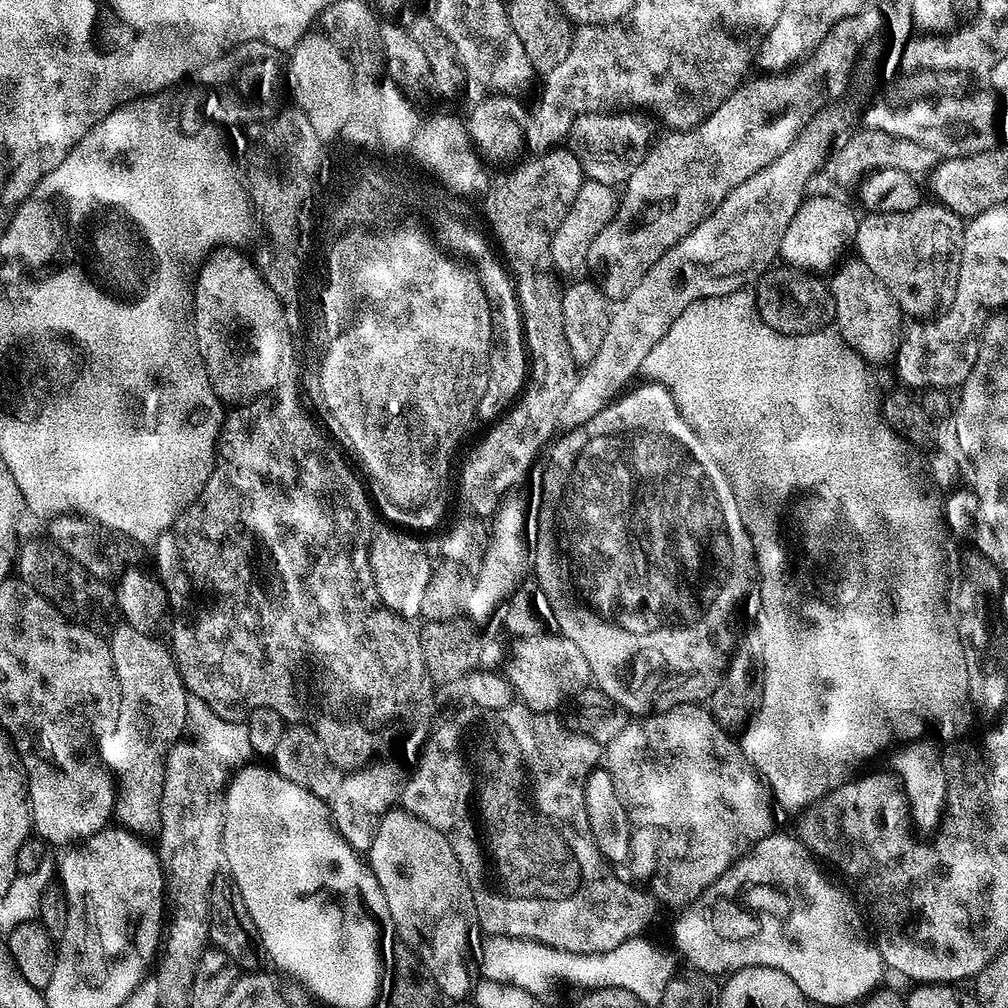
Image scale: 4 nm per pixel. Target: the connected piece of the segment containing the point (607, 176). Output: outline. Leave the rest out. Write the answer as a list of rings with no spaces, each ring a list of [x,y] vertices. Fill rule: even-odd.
[[[588,112],[572,121],[570,150],[578,158],[587,179],[620,186],[628,181],[654,143],[651,123],[653,121],[644,114]]]

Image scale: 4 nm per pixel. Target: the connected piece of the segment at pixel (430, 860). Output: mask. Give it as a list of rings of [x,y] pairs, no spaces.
[[[388,810],[376,821],[366,849],[366,864],[382,890],[395,935],[416,953],[441,997],[460,1000],[465,995],[465,999],[474,988],[468,969],[470,916],[464,913],[466,885],[444,835],[409,812]]]

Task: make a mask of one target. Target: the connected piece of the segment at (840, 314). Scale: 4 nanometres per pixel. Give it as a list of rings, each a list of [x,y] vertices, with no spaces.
[[[859,258],[851,259],[845,259],[830,276],[836,311],[835,331],[839,332],[841,338],[855,348],[858,355],[869,365],[880,364],[883,360],[891,361],[895,357],[902,335],[901,310],[894,302],[890,290],[886,290],[886,286],[882,286],[882,282],[874,278],[872,271]]]

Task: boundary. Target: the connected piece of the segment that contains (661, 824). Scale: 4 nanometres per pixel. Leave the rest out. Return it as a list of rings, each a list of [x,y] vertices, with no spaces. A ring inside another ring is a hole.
[[[699,703],[672,704],[631,722],[633,724],[623,725],[625,728],[609,742],[608,748],[606,744],[602,764],[629,821],[636,826],[662,830],[662,851],[659,853],[658,871],[650,880],[651,895],[660,902],[669,900],[672,904],[683,905],[732,867],[733,860],[745,849],[772,835],[773,805],[764,781],[747,763],[739,759],[723,760],[716,753],[716,740],[712,737],[713,725],[707,707]]]

